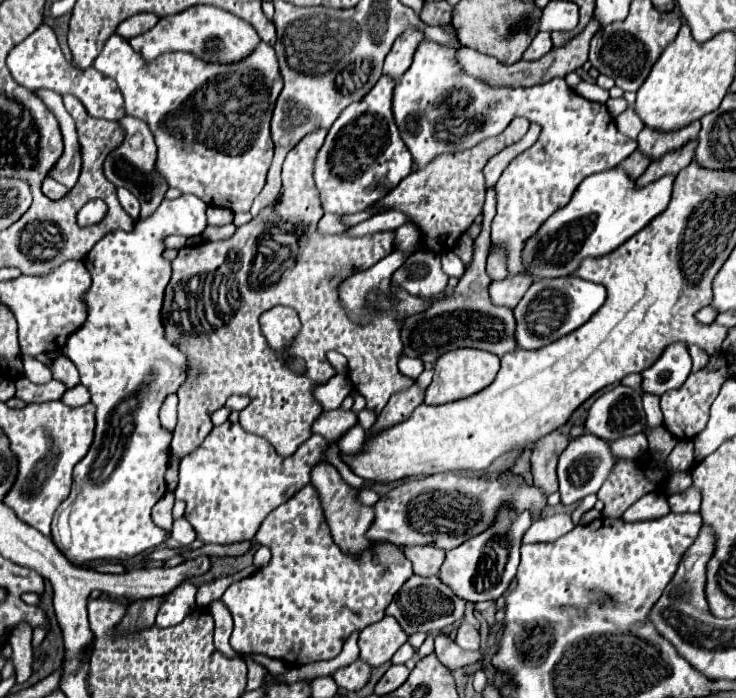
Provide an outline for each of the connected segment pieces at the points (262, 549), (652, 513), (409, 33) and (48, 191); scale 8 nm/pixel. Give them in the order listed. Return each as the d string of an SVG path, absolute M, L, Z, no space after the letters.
M258 546L256 554L254 554L254 566L260 570L266 564L270 564L270 550L266 546Z
M650 492L630 506L622 515L622 519L626 522L656 520L669 512L666 494Z
M410 28L406 30L396 42L394 48L390 50L390 54L386 56L386 64L384 64L384 74L390 76L392 80L398 80L412 64L414 52L418 48L418 44L424 40L422 32Z
M46 176L44 184L42 184L42 192L44 192L48 198L58 200L58 198L62 198L62 196L66 196L66 194L68 194L68 188L66 188L66 186L62 186L62 184L58 184L52 176Z

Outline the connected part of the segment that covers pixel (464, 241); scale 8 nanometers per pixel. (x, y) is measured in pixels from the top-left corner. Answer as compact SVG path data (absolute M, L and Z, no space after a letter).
M466 232L460 237L460 240L458 240L458 244L456 244L453 250L453 252L460 259L463 259L466 268L468 267L468 264L470 264L472 260L473 244L474 239L470 238L468 233Z

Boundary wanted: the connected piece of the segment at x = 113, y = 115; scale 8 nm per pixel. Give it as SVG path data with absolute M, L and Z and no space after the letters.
M42 22L38 26L38 30L34 30L24 42L16 44L8 58L6 58L8 70L14 74L14 80L22 86L26 86L28 90L36 90L36 88L48 88L54 90L62 96L72 94L76 96L84 108L88 110L90 116L94 118L106 118L106 120L120 120L124 116L124 108L122 108L122 94L118 92L118 86L114 84L114 80L102 76L100 72L96 72L94 68L86 68L86 70L76 70L72 64L68 64L68 60L64 58L56 34L54 30L48 26L48 22Z

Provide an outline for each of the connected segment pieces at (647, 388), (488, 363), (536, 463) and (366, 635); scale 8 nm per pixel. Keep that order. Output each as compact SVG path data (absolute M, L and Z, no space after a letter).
M684 344L668 346L658 362L642 372L642 392L662 396L664 392L678 388L692 372L692 360Z
M458 348L454 352L446 352L434 364L434 378L426 390L424 404L446 404L458 398L468 398L486 388L496 378L498 370L500 370L500 358L490 352L474 348Z
M558 430L544 436L534 444L534 454L532 454L532 478L534 486L538 486L544 496L550 496L558 492L559 484L556 478L556 464L564 448L568 446L568 438L560 434Z
M384 616L380 622L374 622L360 632L360 658L370 666L380 666L394 656L406 638L400 624L392 616Z

